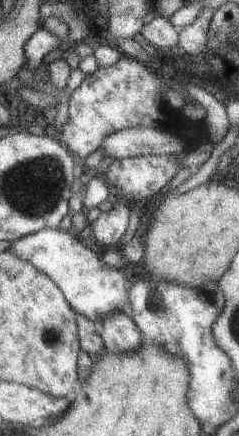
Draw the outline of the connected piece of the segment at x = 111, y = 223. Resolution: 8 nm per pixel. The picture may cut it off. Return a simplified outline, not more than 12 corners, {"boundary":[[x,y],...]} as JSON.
{"boundary":[[130,204],[103,212],[93,226],[104,246],[120,243],[128,232]]}

